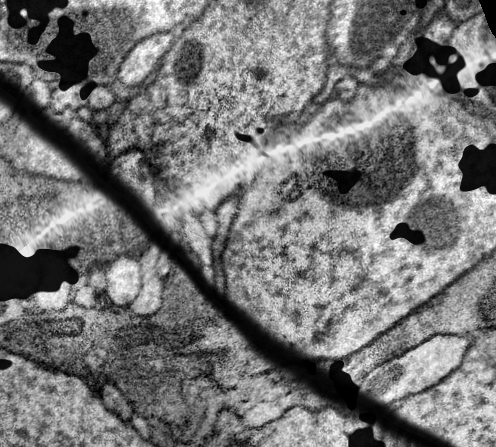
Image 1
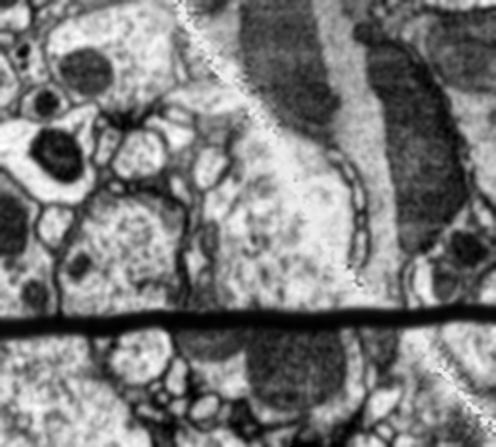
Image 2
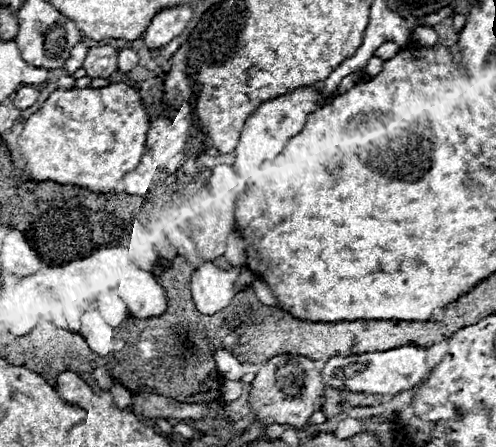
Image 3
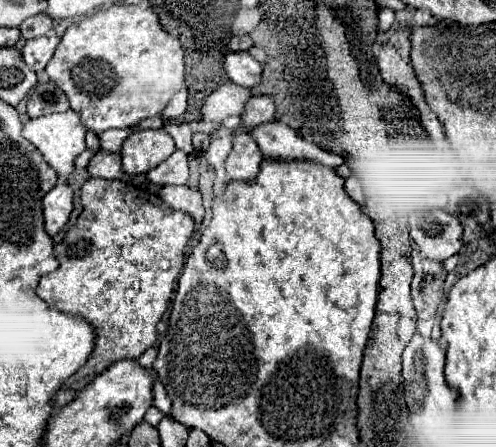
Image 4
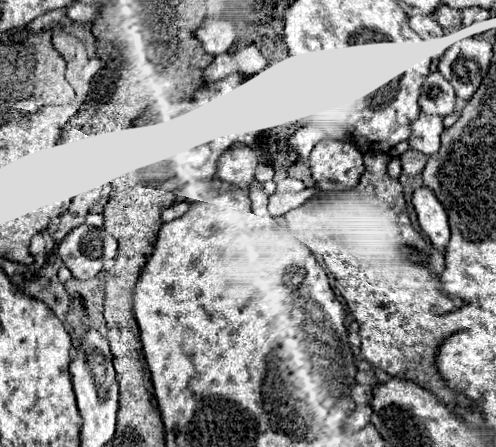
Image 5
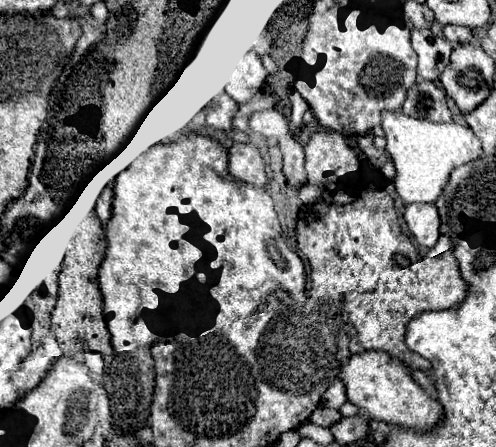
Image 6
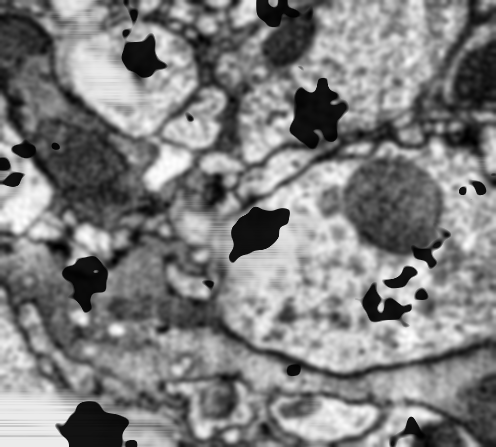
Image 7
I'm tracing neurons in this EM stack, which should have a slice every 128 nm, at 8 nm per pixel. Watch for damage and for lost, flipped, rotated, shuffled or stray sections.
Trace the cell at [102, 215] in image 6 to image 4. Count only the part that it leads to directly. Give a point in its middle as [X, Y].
[352, 186]

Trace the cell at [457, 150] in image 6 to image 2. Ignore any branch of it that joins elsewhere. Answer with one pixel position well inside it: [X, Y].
[52, 162]

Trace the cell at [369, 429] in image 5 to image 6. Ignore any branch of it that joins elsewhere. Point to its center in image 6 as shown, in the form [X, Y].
[346, 431]

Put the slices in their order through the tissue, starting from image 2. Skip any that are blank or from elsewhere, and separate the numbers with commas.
2, 6, 4, 5, 1, 7, 3

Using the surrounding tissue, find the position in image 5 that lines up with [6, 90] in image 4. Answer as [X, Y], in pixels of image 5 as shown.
[471, 81]

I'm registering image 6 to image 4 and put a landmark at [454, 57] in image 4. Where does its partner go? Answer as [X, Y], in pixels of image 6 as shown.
[28, 61]

